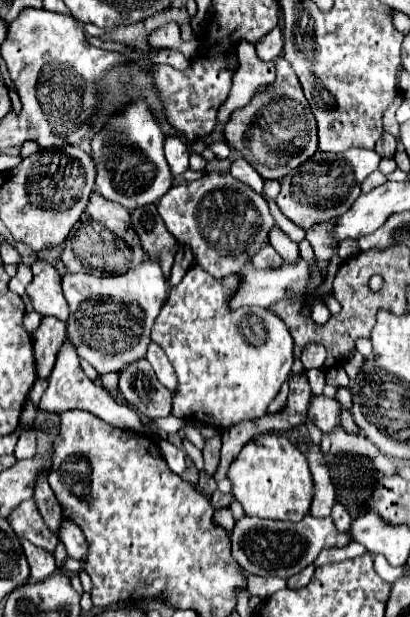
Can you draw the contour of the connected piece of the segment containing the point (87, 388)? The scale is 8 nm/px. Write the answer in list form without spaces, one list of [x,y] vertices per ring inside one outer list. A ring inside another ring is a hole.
[[[68,339],[64,341],[64,345],[62,345],[62,349],[58,353],[54,371],[48,377],[48,389],[44,391],[38,407],[44,409],[44,411],[54,411],[54,413],[64,413],[64,411],[70,411],[70,409],[82,409],[82,411],[94,413],[96,417],[104,419],[106,423],[110,423],[114,427],[122,427],[122,429],[130,429],[130,431],[138,431],[138,433],[148,435],[148,431],[144,429],[144,425],[142,425],[142,421],[140,421],[140,417],[138,417],[138,413],[134,409],[130,409],[128,405],[118,405],[104,387],[94,385],[86,377],[86,373],[80,367],[80,357],[78,357],[74,345]]]

